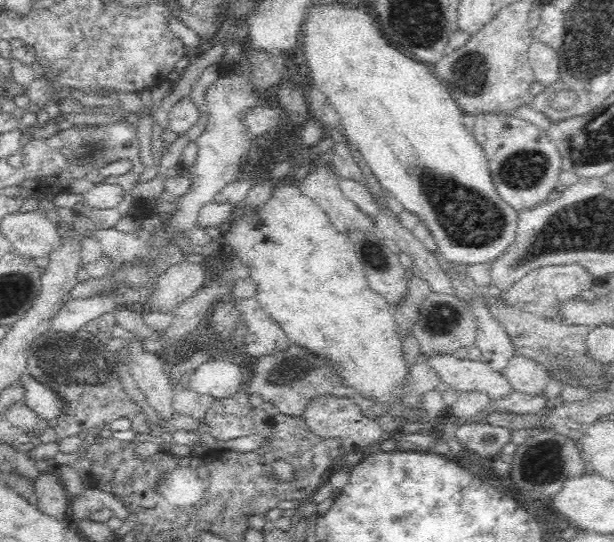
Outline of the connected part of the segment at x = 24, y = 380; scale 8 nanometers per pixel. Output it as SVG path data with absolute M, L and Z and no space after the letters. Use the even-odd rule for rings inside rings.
M28 372L19 376L16 386L23 389L23 402L34 410L39 418L55 421L57 412L61 412L61 403L53 391L41 386Z

